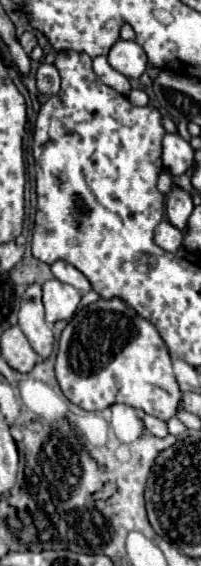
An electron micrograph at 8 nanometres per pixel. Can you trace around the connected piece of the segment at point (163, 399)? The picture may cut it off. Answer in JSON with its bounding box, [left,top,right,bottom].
[56,300,180,420]

